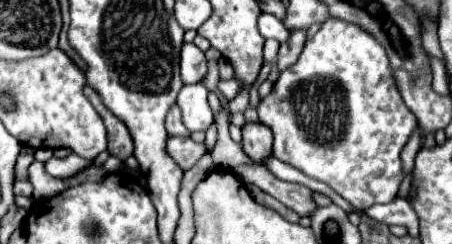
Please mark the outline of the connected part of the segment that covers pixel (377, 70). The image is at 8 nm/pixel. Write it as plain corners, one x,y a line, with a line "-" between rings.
328,18
306,42
298,62
278,76
272,92
260,102
258,120
274,134
274,158
326,182
356,210
396,198
404,178
400,152
418,126
400,96
384,46
370,32
338,18

